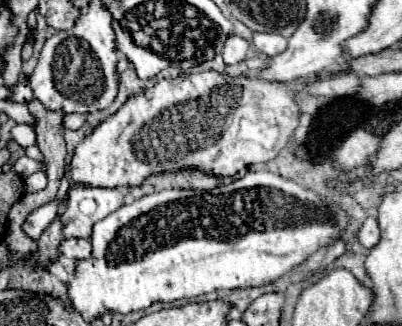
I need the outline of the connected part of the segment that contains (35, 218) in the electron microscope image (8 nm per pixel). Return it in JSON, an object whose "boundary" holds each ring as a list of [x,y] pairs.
{"boundary":[[[54,199],[54,201],[50,201],[50,203],[46,203],[46,205],[34,209],[34,211],[28,215],[26,223],[24,223],[26,235],[36,241],[36,239],[40,237],[40,233],[56,219],[60,207],[62,207],[62,201],[60,201],[60,199]]]}

